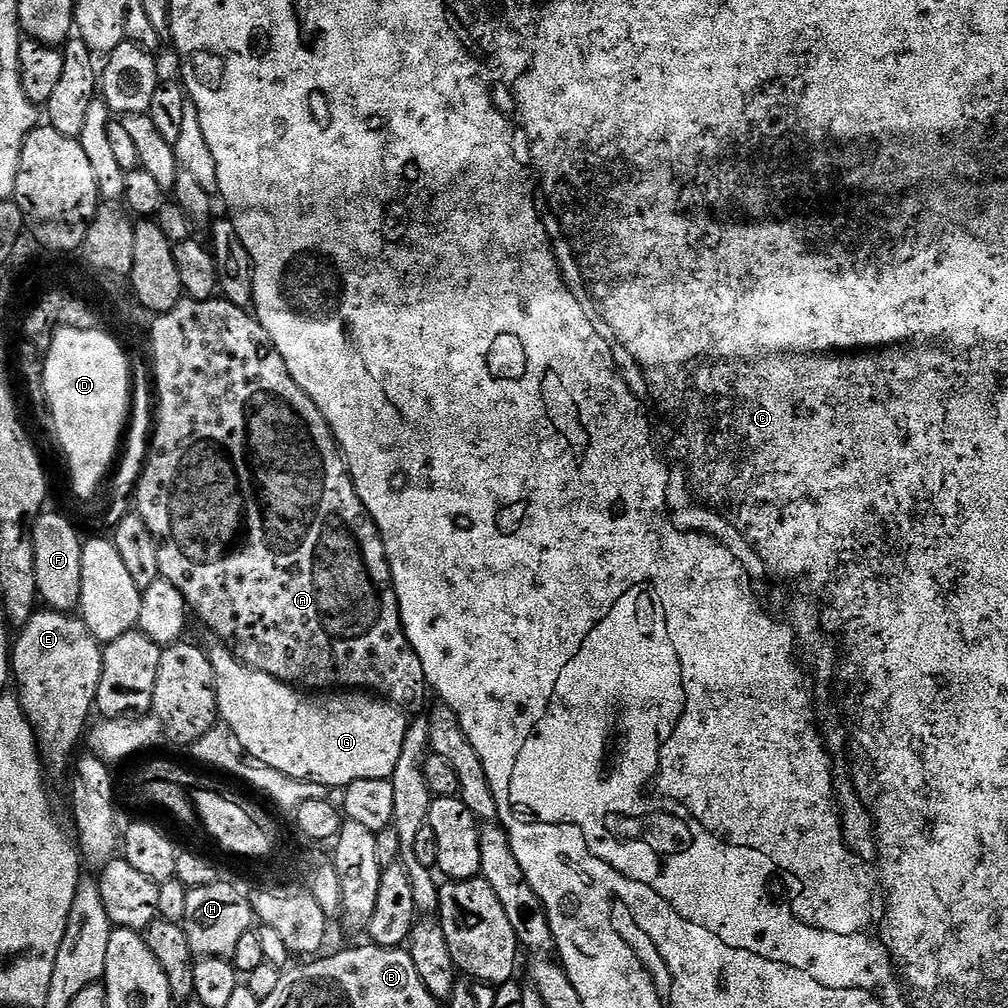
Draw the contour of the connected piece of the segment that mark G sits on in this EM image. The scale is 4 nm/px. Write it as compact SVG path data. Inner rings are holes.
M223 643L213 645L207 653L216 675L216 710L245 756L295 780L318 782L328 789L348 787L358 778L386 780L394 774L410 720L392 701L363 690L309 694L246 666Z

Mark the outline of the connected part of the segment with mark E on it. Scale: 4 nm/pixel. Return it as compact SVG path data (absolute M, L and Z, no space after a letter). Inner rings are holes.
M37 610L32 613L24 628L19 629L17 638L10 648L10 672L20 683L18 699L26 718L36 731L36 743L40 746L43 763L56 772L63 770L80 739L85 739L89 727L88 715L93 715L98 694L98 682L102 678L104 649L101 641L90 634L79 615L51 610Z

